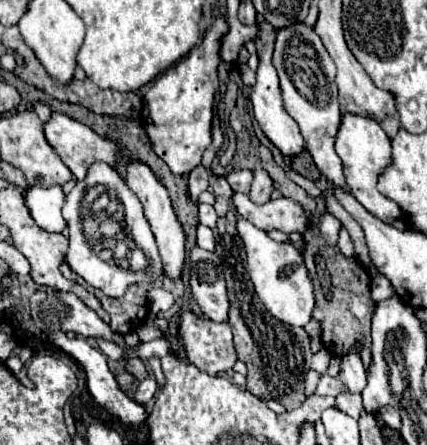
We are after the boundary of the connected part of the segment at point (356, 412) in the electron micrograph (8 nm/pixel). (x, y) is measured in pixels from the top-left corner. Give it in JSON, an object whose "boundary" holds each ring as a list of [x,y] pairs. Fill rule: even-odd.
{"boundary":[[[348,392],[338,394],[336,396],[336,408],[340,408],[342,412],[346,412],[352,418],[358,420],[360,414],[364,412],[364,408],[362,408],[362,396],[360,394],[348,394]]]}

